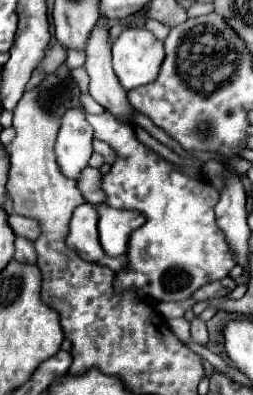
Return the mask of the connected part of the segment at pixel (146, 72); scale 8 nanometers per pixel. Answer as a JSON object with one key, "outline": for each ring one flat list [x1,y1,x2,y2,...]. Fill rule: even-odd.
{"outline":[[128,27,112,45,112,65,124,89,152,83,164,61,164,47,148,29]]}

